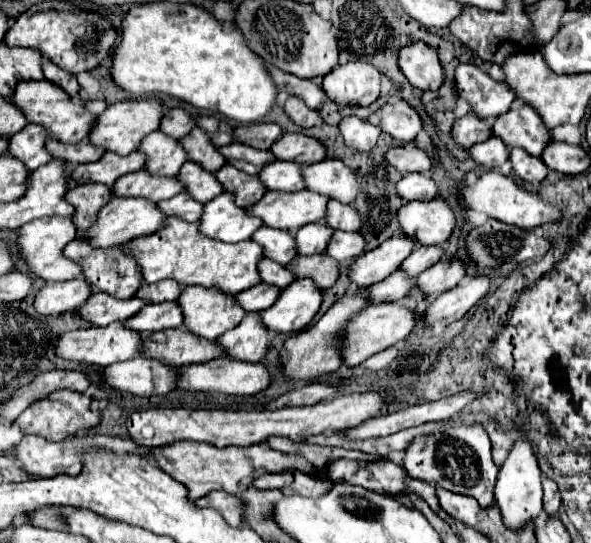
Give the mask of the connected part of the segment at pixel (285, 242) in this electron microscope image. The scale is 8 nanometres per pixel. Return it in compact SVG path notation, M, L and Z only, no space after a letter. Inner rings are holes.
M259 228L253 238L257 244L263 246L263 254L279 264L287 264L291 262L297 254L295 254L295 238L291 232L283 232L283 230L275 230L275 228Z

